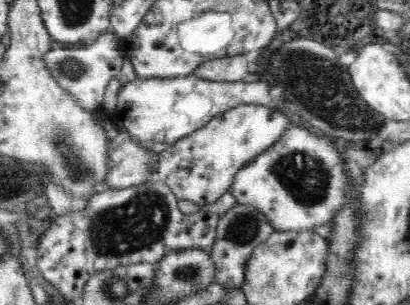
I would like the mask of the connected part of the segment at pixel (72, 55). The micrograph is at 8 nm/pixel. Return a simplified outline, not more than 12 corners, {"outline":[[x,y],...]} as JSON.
{"outline":[[109,29],[93,43],[50,49],[51,77],[83,109],[104,112],[126,59]]}

